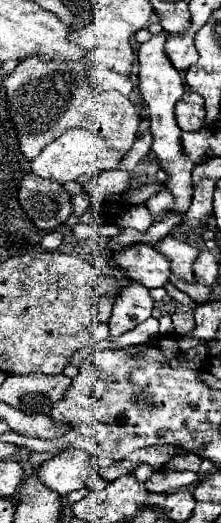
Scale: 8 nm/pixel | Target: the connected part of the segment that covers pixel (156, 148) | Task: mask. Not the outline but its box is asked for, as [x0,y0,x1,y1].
[139,32,193,212]

